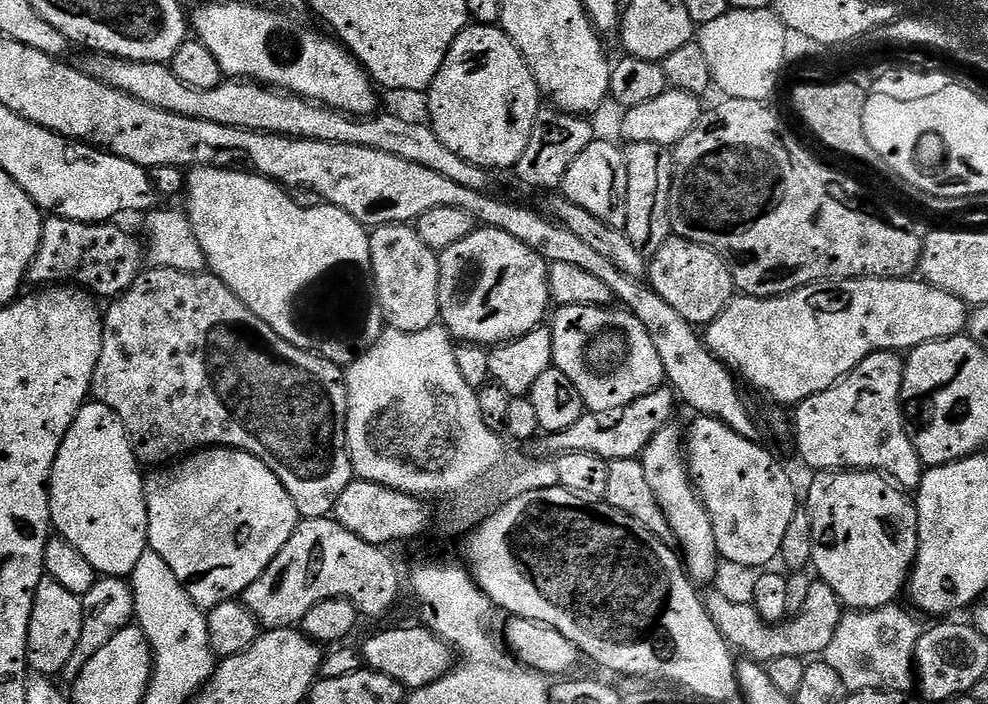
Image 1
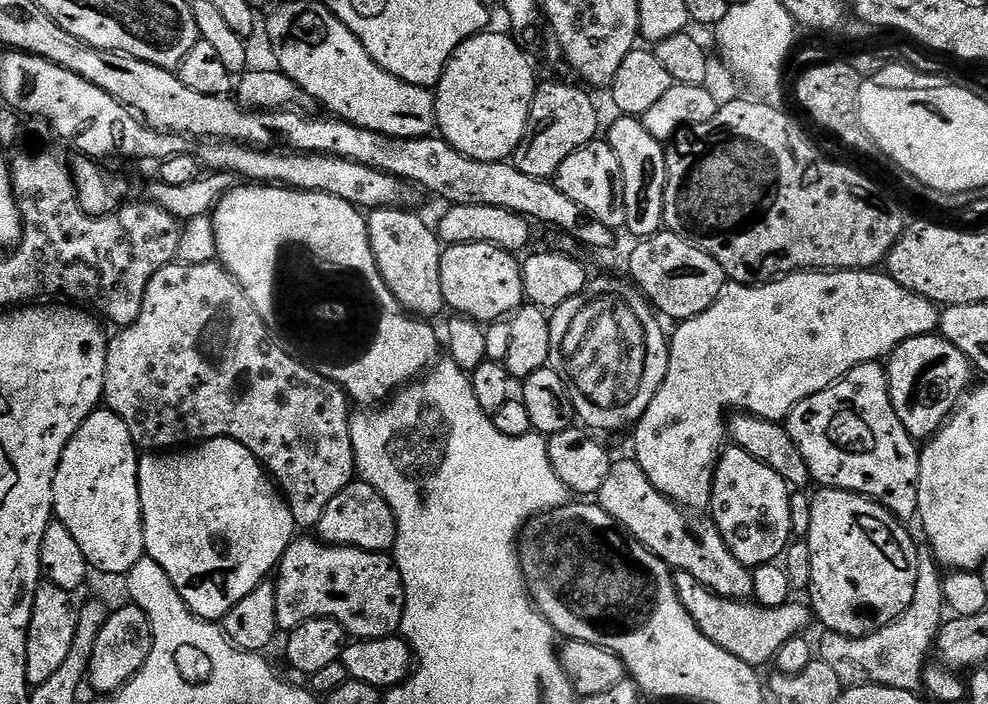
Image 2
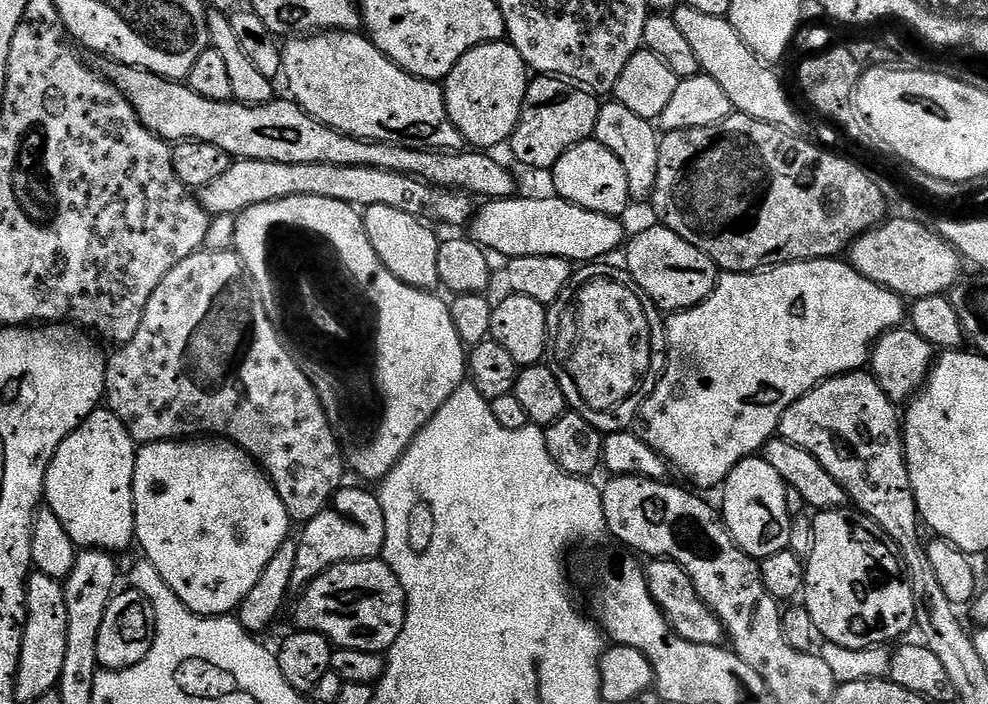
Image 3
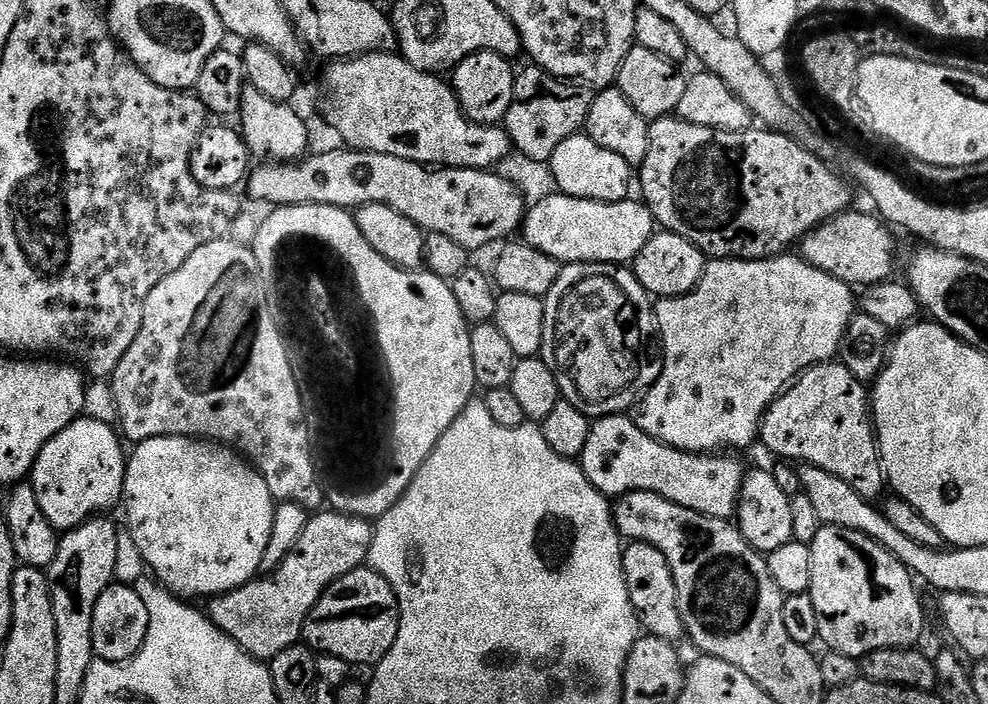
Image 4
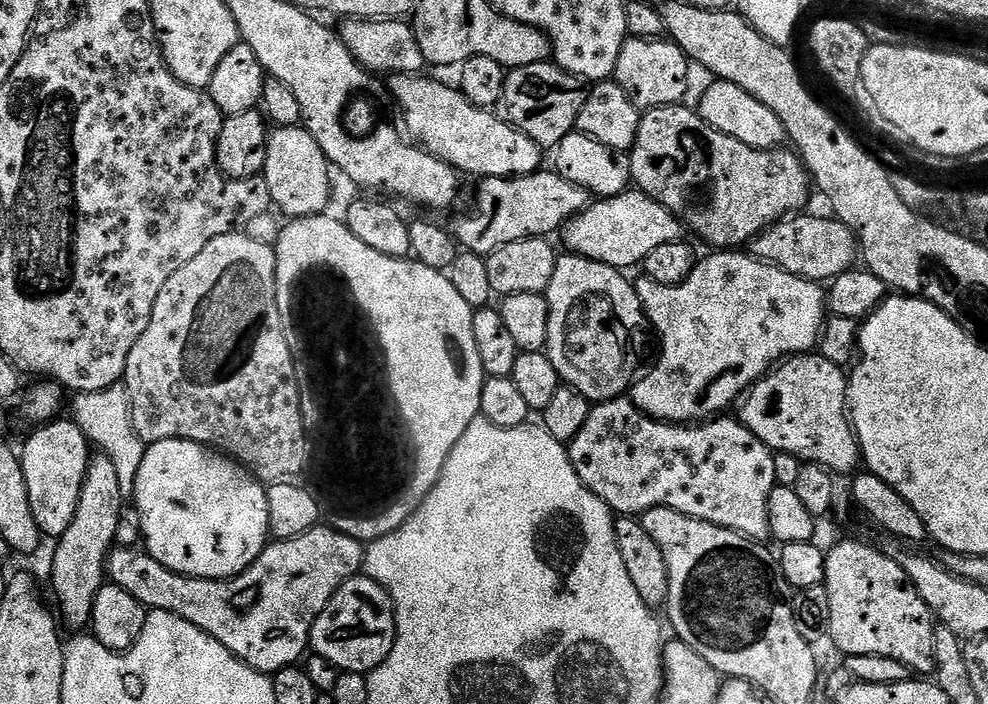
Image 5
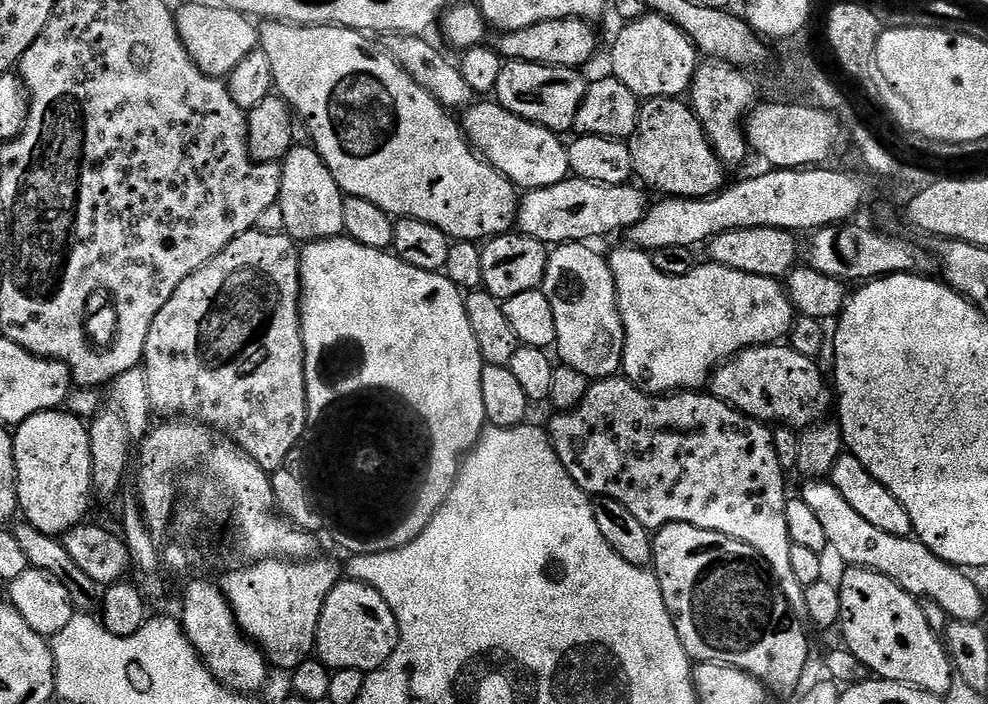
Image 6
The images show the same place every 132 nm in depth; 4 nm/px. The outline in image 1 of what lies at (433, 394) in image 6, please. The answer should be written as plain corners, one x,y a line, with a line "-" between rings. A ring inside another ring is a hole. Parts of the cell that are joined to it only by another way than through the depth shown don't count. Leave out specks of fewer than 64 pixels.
197,166
187,173
186,197
188,196
188,208
186,215
190,226
194,226
194,238
198,238
198,246
202,246
202,254
208,263
207,271
218,277
232,293
262,318
278,338
286,338
294,346
298,346
307,352
314,352
317,356
323,356
325,360
332,360
341,366
347,366
360,355
367,352
369,346
379,338
386,330
384,315
380,304
376,300
376,283
372,280
372,259
370,258
370,232
364,225
358,223
346,210
338,210
330,204
317,203
317,208
303,208
291,200
289,193
279,184
273,184
264,176
257,176
254,172
245,172
234,168
205,168

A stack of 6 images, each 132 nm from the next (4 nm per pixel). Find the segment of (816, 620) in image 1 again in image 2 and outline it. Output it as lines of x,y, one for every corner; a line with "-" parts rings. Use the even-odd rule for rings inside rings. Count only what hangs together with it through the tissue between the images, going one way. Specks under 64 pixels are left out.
676,572
672,581
686,614
690,614
690,618
694,620
694,626
698,626
698,630
702,630
702,634
706,634
706,638
710,638
714,646
726,650
726,654
734,654
734,658
753,666
771,665
780,647
790,642
790,638
807,633
808,623
813,623
814,620
807,603
795,604
795,602
777,608
757,607
756,620
752,620
751,603
748,605
744,600
718,596
712,589
702,586
698,578
693,578
685,572

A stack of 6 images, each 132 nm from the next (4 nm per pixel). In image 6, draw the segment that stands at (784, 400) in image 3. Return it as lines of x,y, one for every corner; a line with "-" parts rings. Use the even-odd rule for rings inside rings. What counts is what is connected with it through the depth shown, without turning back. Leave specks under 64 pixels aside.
635,246
627,247
614,249
607,262
614,278
616,301
624,327
622,372
635,388
653,394
703,389
716,366
736,356
743,348
775,344
789,335
794,309
785,285
779,279
742,274
711,262
701,263
681,276
667,276
657,270
647,251

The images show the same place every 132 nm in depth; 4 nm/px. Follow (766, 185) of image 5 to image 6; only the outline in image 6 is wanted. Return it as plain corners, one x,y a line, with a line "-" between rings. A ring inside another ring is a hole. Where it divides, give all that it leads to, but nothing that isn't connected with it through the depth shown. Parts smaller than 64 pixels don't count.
683,99
643,101
636,119
636,129
632,131
627,146
632,155
632,171
635,179
637,181
640,179
641,185
649,184
654,191
660,192
656,194
661,197
698,200
715,196
725,187
725,165
716,159
716,151
708,143
700,125
696,123
696,117
692,115
691,107

